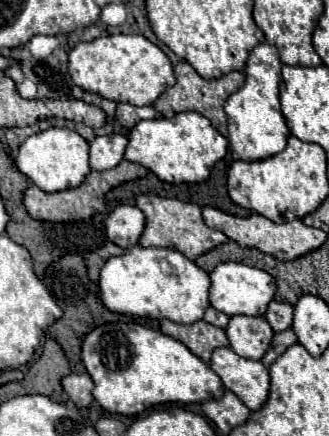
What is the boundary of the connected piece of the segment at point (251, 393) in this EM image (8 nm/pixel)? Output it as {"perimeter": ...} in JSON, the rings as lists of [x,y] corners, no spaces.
{"perimeter":[[[229,346],[213,350],[211,370],[221,378],[223,386],[237,394],[249,410],[259,410],[269,394],[267,368],[243,356],[237,356]]]}

